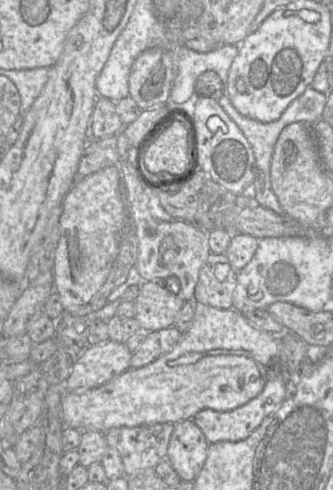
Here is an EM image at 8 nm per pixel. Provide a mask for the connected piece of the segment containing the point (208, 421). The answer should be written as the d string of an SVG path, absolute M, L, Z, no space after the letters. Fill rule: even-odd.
M279 375L268 380L262 391L244 405L229 411L206 408L199 411L192 420L201 429L210 444L221 441L241 441L248 438L260 426L264 418L287 398L287 394L285 381Z

